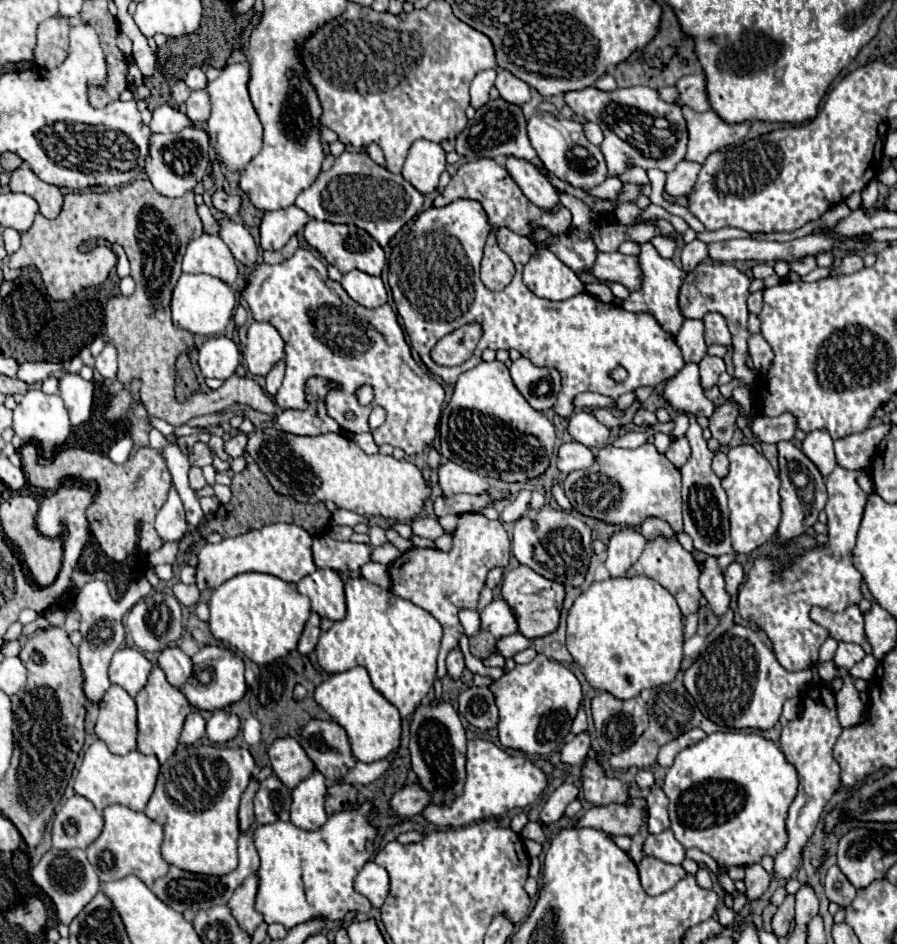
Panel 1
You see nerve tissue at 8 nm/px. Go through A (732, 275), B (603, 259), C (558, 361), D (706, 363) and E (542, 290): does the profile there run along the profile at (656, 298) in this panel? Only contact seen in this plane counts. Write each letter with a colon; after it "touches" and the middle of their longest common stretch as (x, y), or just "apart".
A: touches (677, 297)
B: touches (640, 274)
C: touches (649, 313)
D: apart
E: apart

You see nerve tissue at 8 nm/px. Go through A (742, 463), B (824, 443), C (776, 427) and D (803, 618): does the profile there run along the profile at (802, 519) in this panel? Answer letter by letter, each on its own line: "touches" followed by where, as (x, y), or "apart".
A: touches (780, 504)
B: touches (812, 461)
C: touches (784, 440)
D: touches (826, 492)

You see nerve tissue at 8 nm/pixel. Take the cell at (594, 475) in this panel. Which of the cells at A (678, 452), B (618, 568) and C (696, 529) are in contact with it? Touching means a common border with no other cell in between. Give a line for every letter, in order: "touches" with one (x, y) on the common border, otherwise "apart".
A: touches (671, 462)
B: touches (626, 528)
C: touches (681, 499)

